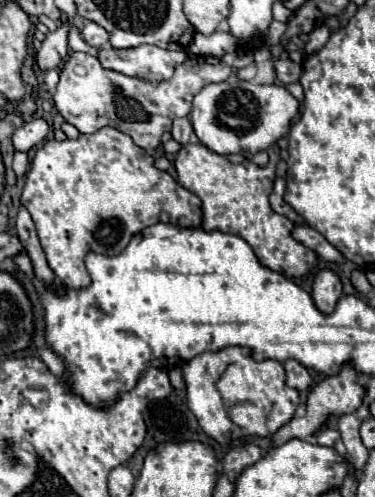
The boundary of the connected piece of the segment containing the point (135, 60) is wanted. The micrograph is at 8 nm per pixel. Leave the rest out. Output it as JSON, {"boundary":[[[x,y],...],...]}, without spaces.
{"boundary":[[[105,45],[99,49],[103,67],[149,81],[169,79],[177,63],[181,65],[188,58],[186,49],[161,49],[155,45],[139,45],[131,49],[113,49],[111,45]]]}

